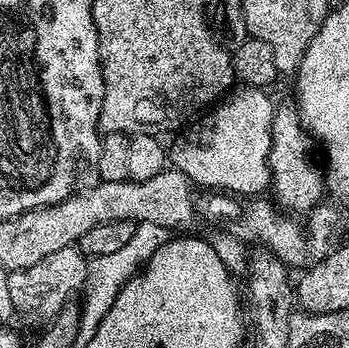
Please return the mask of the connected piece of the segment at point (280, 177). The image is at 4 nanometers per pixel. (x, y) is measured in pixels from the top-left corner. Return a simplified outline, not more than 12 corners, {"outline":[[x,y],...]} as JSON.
{"outline":[[279,102],[267,163],[284,211],[325,198],[317,143],[298,105]]}

